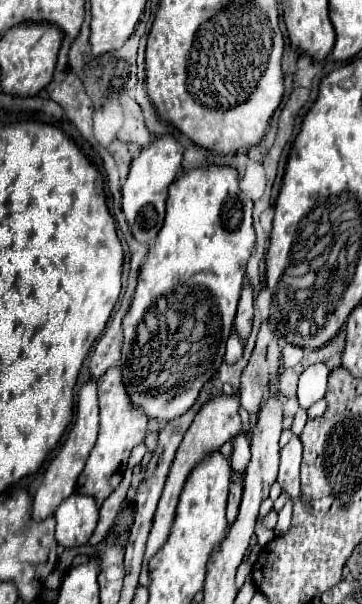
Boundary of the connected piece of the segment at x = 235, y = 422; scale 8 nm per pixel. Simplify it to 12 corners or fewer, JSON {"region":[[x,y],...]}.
{"region":[[218,394],[196,414],[166,478],[146,544],[148,562],[166,542],[190,470],[244,432],[238,396]]}

